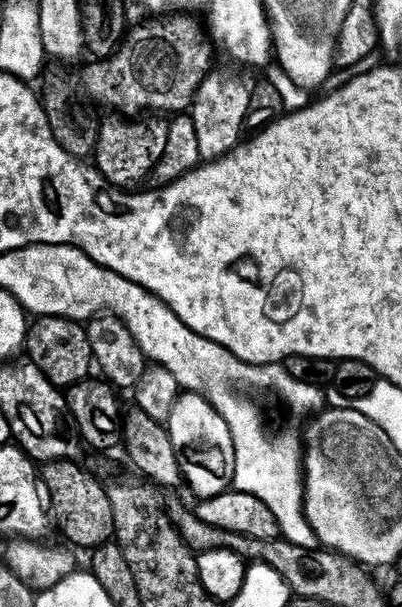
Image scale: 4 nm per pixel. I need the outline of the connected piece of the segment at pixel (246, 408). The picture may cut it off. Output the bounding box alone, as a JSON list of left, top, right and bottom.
[213,371,320,550]

